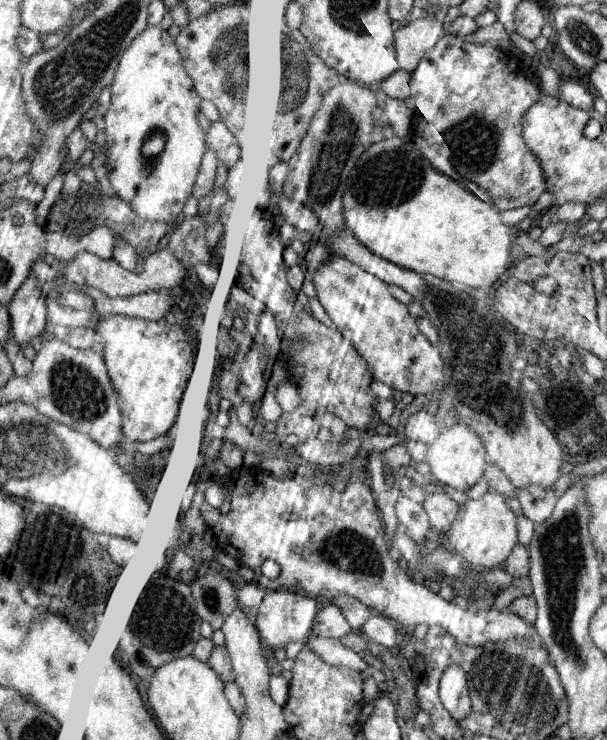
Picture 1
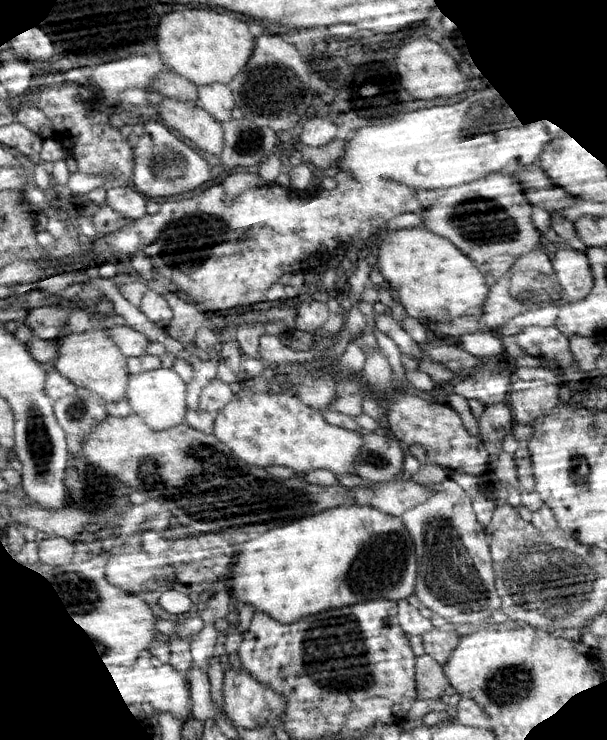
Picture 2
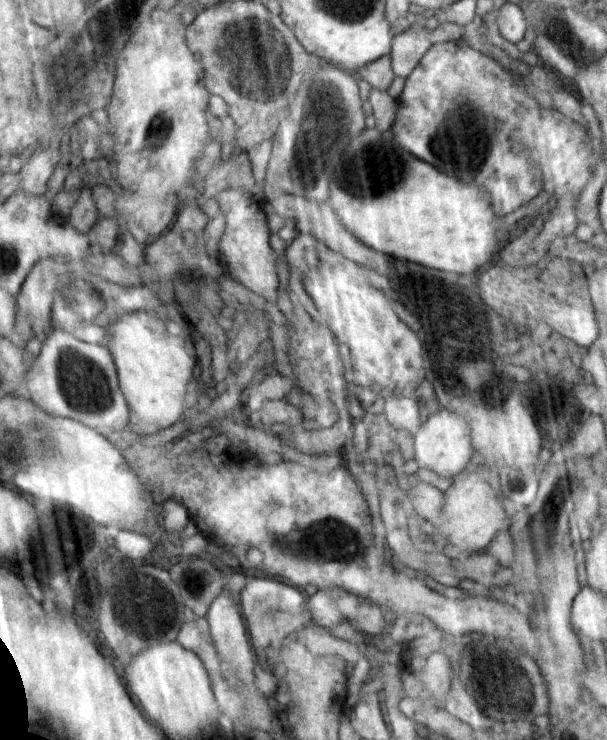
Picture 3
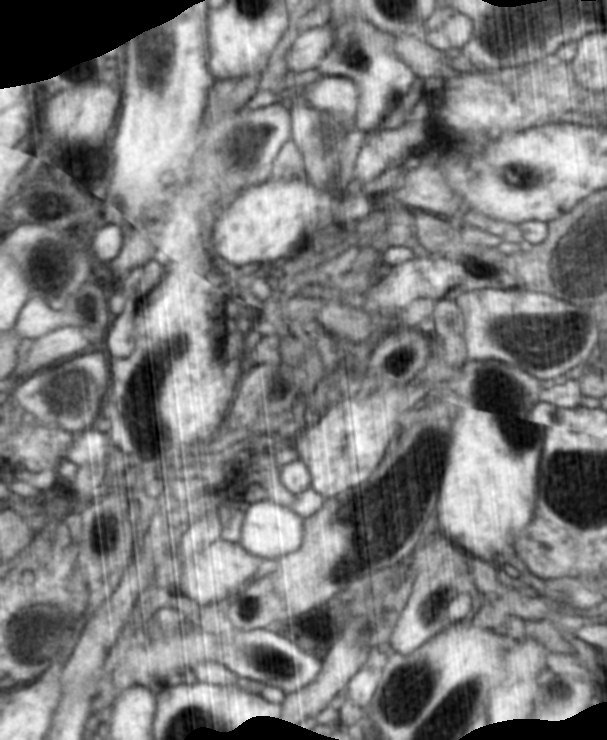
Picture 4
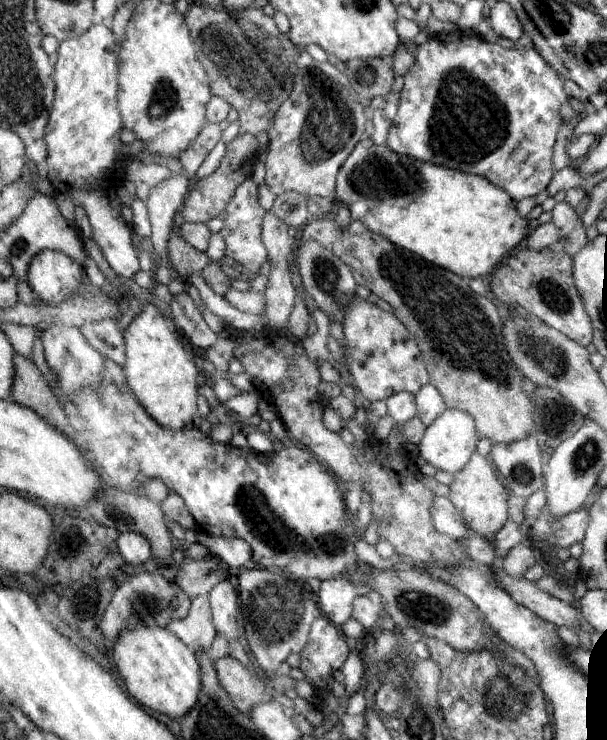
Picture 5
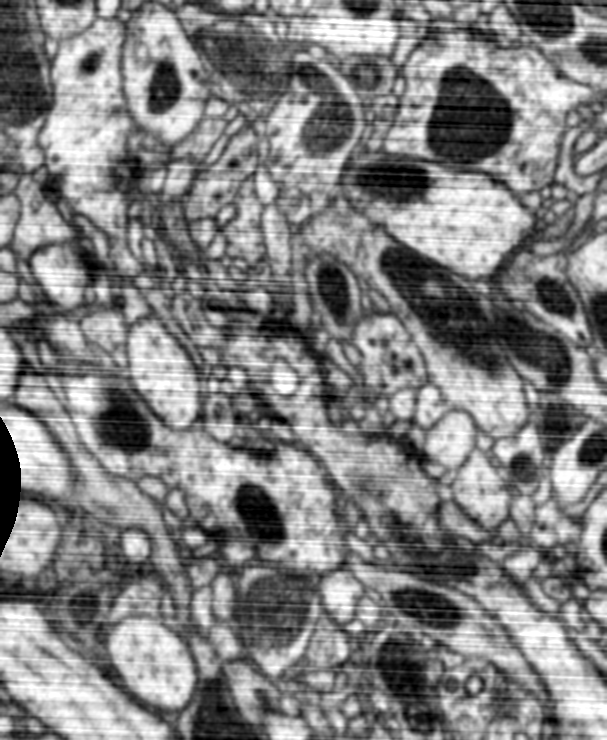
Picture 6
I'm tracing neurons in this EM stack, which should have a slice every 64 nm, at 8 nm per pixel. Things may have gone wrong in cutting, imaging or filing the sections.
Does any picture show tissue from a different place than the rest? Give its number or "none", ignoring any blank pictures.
none

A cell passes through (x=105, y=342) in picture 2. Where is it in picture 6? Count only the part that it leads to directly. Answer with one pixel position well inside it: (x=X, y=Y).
(x=479, y=490)

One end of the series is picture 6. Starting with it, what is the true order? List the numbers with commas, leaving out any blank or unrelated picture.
6, 5, 4, 2, 3, 1

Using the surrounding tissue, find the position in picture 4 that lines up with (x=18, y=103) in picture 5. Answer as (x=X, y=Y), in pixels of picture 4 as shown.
(x=501, y=34)

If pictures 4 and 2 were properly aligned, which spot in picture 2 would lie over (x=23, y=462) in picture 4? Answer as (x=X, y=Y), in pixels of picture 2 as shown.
(x=83, y=156)

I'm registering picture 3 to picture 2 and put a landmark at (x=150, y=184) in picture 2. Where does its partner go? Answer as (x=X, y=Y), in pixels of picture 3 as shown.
(x=298, y=608)

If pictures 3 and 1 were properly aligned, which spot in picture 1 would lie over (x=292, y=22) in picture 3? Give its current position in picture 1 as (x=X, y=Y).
(x=311, y=35)

